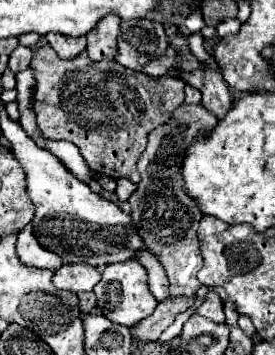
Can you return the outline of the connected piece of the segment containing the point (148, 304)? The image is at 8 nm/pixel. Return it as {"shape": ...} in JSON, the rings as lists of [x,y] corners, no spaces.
{"shape":[[[126,260],[126,262],[118,262],[118,264],[108,264],[102,270],[102,280],[94,286],[94,294],[98,298],[96,310],[102,316],[106,316],[108,320],[124,324],[124,326],[138,324],[146,316],[150,316],[154,312],[154,308],[158,306],[156,298],[152,296],[152,292],[148,288],[148,272],[138,260]]]}

